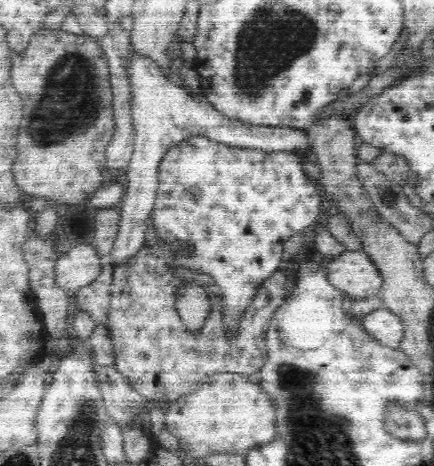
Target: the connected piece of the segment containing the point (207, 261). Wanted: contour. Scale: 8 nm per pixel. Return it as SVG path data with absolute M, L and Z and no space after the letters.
M205 136L190 137L179 146L172 147L168 153L161 159L159 165L159 184L153 210L151 211L152 226L158 233L158 238L162 242L187 242L192 251L188 253L175 253L176 266L188 268L189 270L198 271L211 275L216 285L221 289L221 313L225 324L225 331L237 331L242 315L248 310L249 304L253 302L257 288L263 282L270 279L275 272L279 271L281 264L281 256L283 256L283 244L294 234L301 234L305 228L316 224L317 217L320 216L321 200L324 196L319 192L315 181L303 171L303 163L301 159L295 155L293 151L286 152L265 152L259 149L245 149L239 147L229 147L226 144L215 142Z

